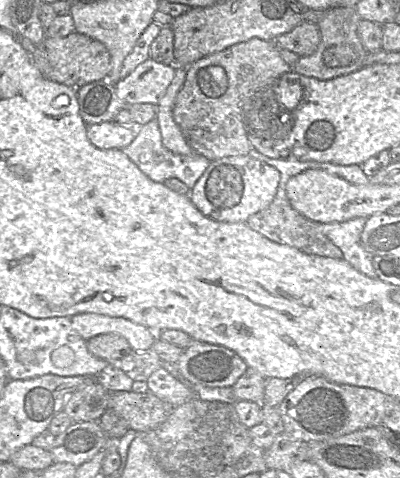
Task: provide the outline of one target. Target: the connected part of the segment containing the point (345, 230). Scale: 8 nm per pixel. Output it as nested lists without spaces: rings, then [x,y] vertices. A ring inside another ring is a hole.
[[[357,217],[344,222],[321,223],[320,231],[343,253],[343,259],[362,274],[377,278],[372,264],[373,256],[361,243],[361,233],[368,217]]]

